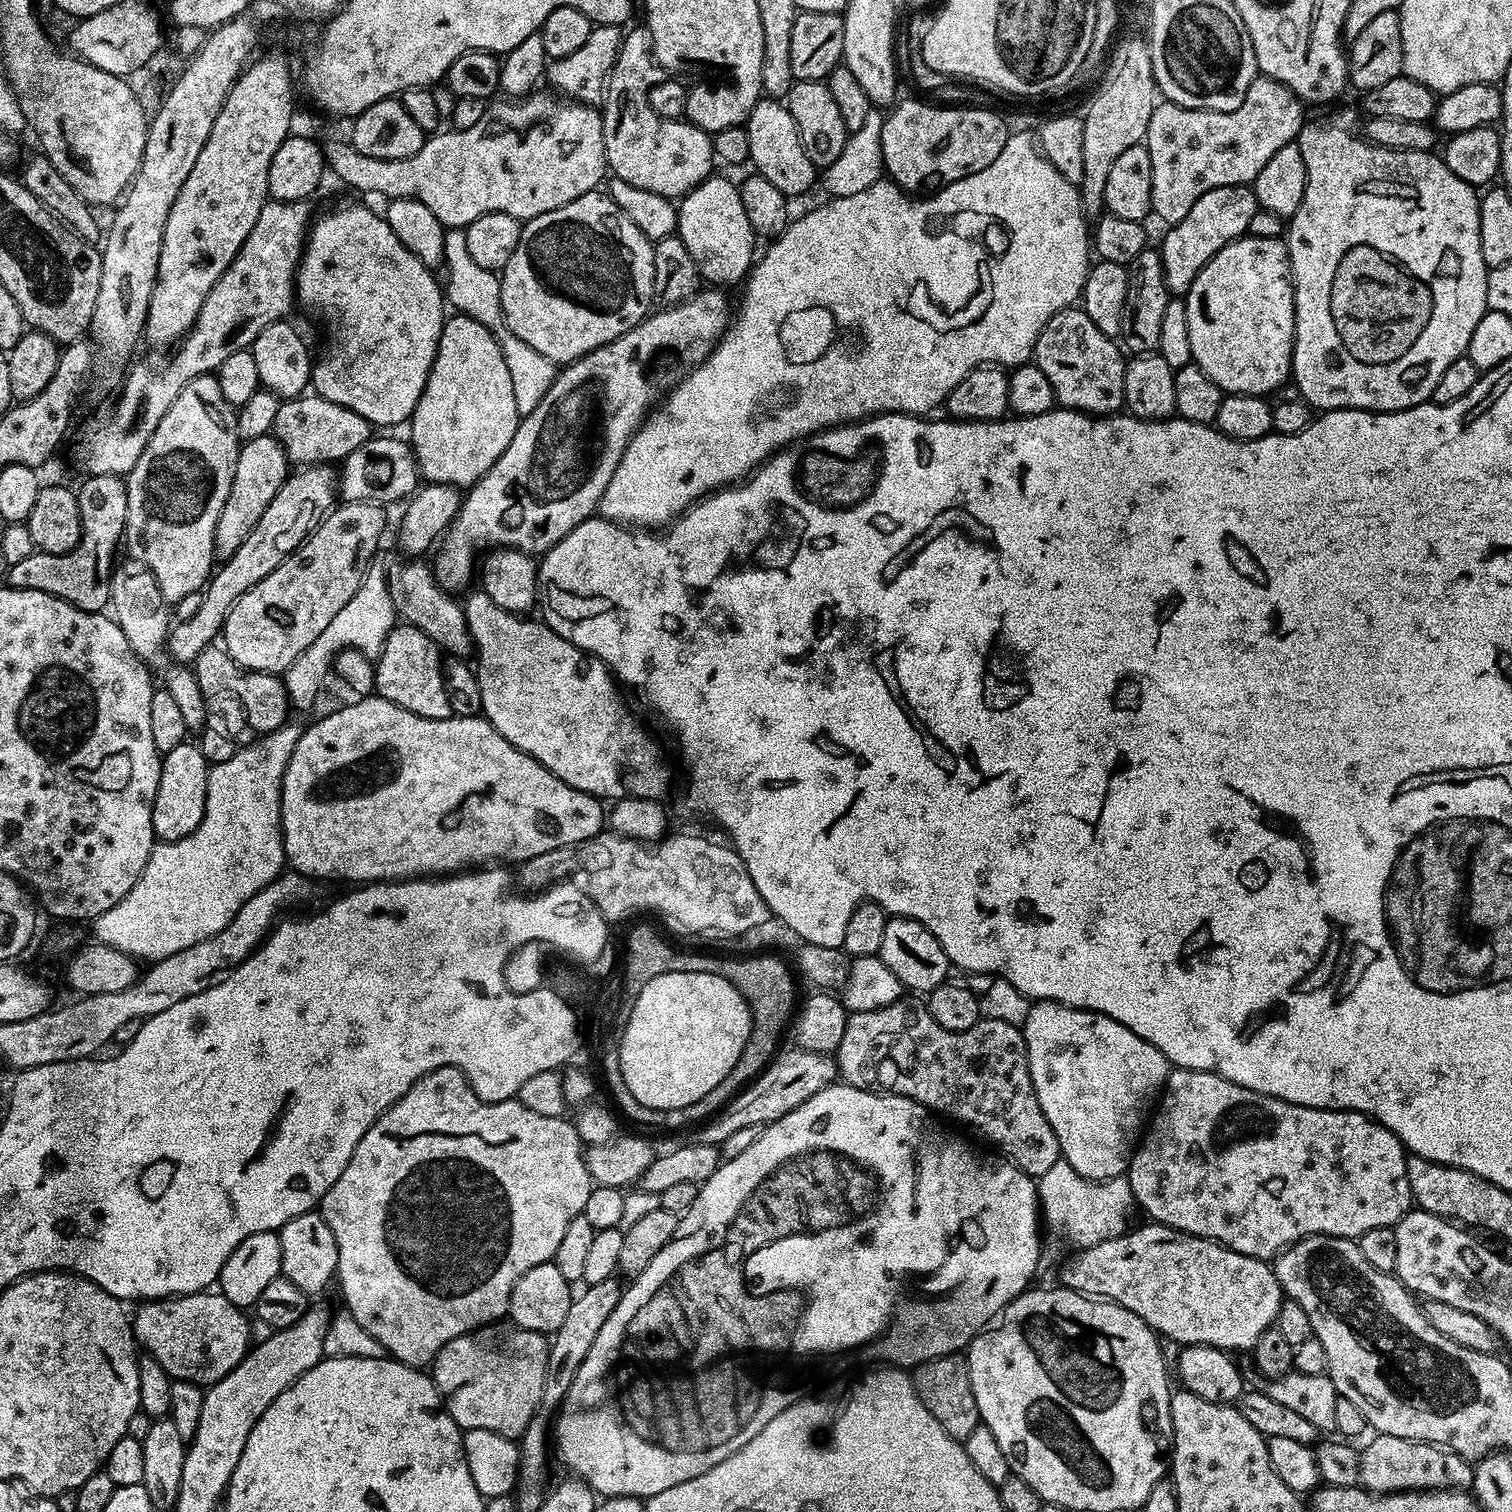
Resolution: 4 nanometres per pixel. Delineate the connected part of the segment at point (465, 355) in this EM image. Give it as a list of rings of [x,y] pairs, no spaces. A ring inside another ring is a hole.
[[[449,315],[434,366],[410,421],[410,443],[421,477],[429,484],[455,484],[467,489],[498,462],[521,419],[514,406],[510,370],[506,370],[506,358],[502,358],[495,331],[469,316]]]

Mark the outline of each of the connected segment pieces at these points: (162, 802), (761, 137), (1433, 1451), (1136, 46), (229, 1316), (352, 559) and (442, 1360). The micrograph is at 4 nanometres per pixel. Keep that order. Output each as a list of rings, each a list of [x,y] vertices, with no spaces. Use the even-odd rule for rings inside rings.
[[[185,742],[163,753],[158,790],[152,807],[152,831],[157,841],[181,840],[198,830],[206,810],[209,767],[208,759],[200,753],[195,743]]]
[[[762,98],[754,106],[754,110],[746,121],[748,137],[750,138],[750,154],[748,155],[751,167],[766,182],[778,186],[782,194],[789,198],[800,196],[808,192],[818,180],[818,169],[815,164],[806,158],[806,150],[798,138],[798,130],[794,126],[794,118],[790,118],[790,110],[779,100]]]
[[[1373,1435],[1373,1440],[1369,1442],[1360,1452],[1360,1484],[1370,1492],[1423,1492],[1434,1488],[1454,1488],[1457,1490],[1468,1490],[1472,1487],[1473,1465],[1456,1452],[1451,1452],[1439,1444],[1425,1444],[1423,1440],[1407,1440],[1406,1438],[1394,1438],[1393,1436]]]
[[[1132,34],[1129,40],[1122,40],[1111,49],[1102,72],[1104,85],[1089,102],[1088,113],[1082,116],[1083,170],[1082,182],[1078,187],[1080,203],[1084,205],[1084,214],[1088,218],[1099,217],[1105,211],[1106,177],[1110,175],[1114,161],[1124,151],[1130,150],[1130,146],[1141,143],[1147,137],[1150,114],[1158,103],[1158,89],[1152,73],[1152,55],[1147,39],[1143,35]]]
[[[219,1291],[146,1300],[137,1308],[130,1316],[135,1343],[153,1356],[173,1381],[187,1380],[199,1386],[217,1384],[250,1350],[247,1315]]]
[[[344,502],[333,507],[278,570],[266,574],[258,586],[246,590],[234,602],[222,633],[222,646],[232,661],[245,664],[250,672],[280,674],[290,667],[294,658],[326,630],[334,614],[358,594],[368,564],[378,552],[376,543],[384,532],[384,512],[381,505],[366,502]],[[247,640],[252,648],[244,652]]]
[[[492,1330],[459,1336],[451,1340],[430,1365],[430,1375],[440,1392],[442,1407],[461,1430],[481,1428],[489,1434],[519,1438],[535,1416],[544,1393],[544,1371],[548,1369],[549,1341],[539,1332],[512,1330],[508,1340],[495,1336]]]

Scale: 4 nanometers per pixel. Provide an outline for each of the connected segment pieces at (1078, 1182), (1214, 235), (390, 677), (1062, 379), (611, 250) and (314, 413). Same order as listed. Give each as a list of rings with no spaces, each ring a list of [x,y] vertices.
[[[1063,1158],[1054,1162],[1054,1165],[1046,1170],[1046,1174],[1038,1178],[1037,1197],[1047,1235],[1049,1232],[1051,1238],[1050,1241],[1048,1239],[1045,1241],[1044,1247],[1041,1249],[1041,1259],[1046,1264],[1052,1264],[1057,1259],[1058,1262],[1065,1255],[1063,1252],[1066,1246],[1070,1244],[1073,1244],[1073,1249],[1083,1250],[1094,1246],[1098,1242],[1106,1242],[1115,1236],[1124,1235],[1129,1227],[1128,1211],[1134,1208],[1127,1175],[1115,1176],[1109,1180],[1082,1178],[1082,1174],[1078,1174],[1078,1170],[1074,1170],[1074,1166],[1070,1166]]]
[[[1242,184],[1218,186],[1218,190],[1202,194],[1202,198],[1190,206],[1190,214],[1186,214],[1182,222],[1167,229],[1164,241],[1158,244],[1158,251],[1164,259],[1164,277],[1173,297],[1180,298],[1188,293],[1194,278],[1206,266],[1206,262],[1210,262],[1218,250],[1247,233],[1250,218],[1254,218],[1257,207],[1256,194],[1251,187]]]
[[[407,622],[393,628],[382,646],[380,655],[375,657],[374,665],[376,674],[375,691],[386,697],[390,702],[394,702],[422,718],[430,718],[431,720],[447,720],[449,716],[453,715],[450,698],[447,697],[441,649],[437,648],[435,642],[422,630],[412,627]]]
[[[1083,307],[1063,308],[1052,315],[1050,322],[1046,322],[1042,334],[1036,340],[1034,363],[1040,367],[1042,374],[1046,374],[1050,386],[1054,386],[1054,398],[1061,408],[1071,408],[1073,412],[1086,412],[1090,416],[1110,416],[1119,413],[1125,407],[1125,353],[1113,337],[1102,334],[1102,330],[1098,330],[1094,322],[1090,322]]]
[[[600,190],[587,192],[578,198],[574,198],[574,202],[570,202],[558,210],[538,214],[538,218],[527,221],[520,230],[518,250],[514,250],[514,254],[510,254],[510,262],[506,262],[506,266],[499,273],[499,277],[503,323],[515,336],[522,338],[522,342],[526,342],[526,346],[538,350],[538,354],[542,354],[553,364],[563,366],[574,363],[587,352],[593,352],[610,342],[614,342],[619,336],[626,334],[634,326],[638,326],[649,315],[654,304],[652,299],[652,291],[654,290],[654,244],[653,241],[644,237],[642,230],[638,230],[638,226],[634,226],[634,222],[630,222],[630,218],[626,218],[626,214],[613,202],[611,196]]]
[[[305,394],[281,403],[272,423],[272,432],[293,465],[307,466],[343,462],[347,456],[354,454],[354,450],[358,450],[358,446],[370,439],[374,428],[366,418],[354,414],[354,410],[338,406],[315,394]]]

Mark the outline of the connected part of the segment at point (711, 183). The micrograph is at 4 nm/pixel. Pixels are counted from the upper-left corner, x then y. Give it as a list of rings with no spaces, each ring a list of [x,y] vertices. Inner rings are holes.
[[[713,174],[685,194],[678,204],[676,227],[680,241],[686,250],[690,250],[701,277],[712,283],[709,285],[739,285],[752,271],[758,237],[750,226],[750,218],[746,218],[739,187],[726,177]]]

